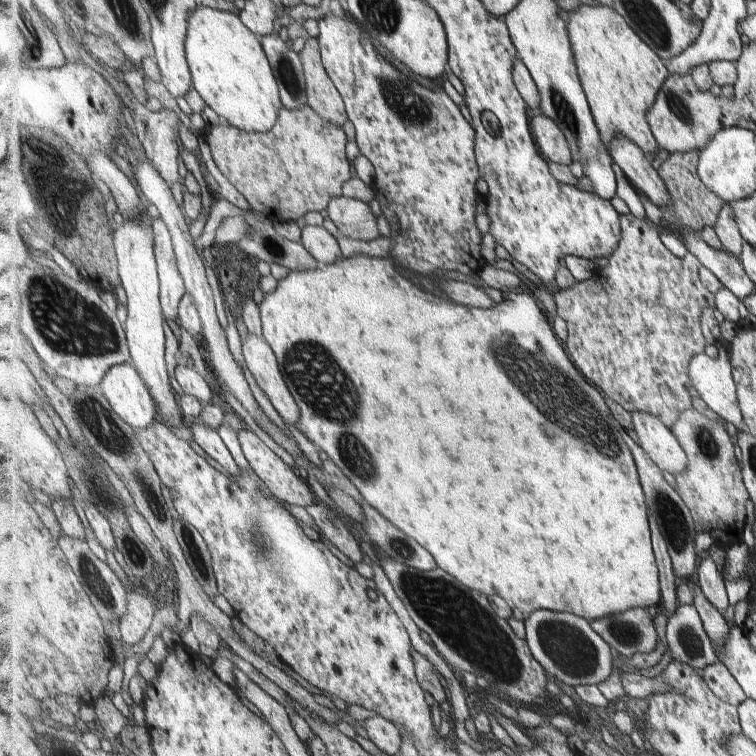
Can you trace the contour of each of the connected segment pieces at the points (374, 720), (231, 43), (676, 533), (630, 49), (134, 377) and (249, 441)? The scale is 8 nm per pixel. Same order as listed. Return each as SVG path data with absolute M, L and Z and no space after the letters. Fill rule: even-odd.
M379 716L370 717L364 724L370 741L387 755L395 755L400 752L403 744L403 736L388 719Z
M198 5L188 15L185 49L194 89L219 117L248 132L265 133L275 127L283 107L277 78L260 38L239 15Z
M626 431L623 432L624 442L628 446L628 451L632 453L632 458L635 460L637 471L640 474L640 484L644 488L648 510L649 512L654 511L654 514L657 515L657 523L663 537L667 540L668 552L672 559L674 572L679 577L688 580L688 577L695 572L695 567L699 566L703 557L703 554L698 554L697 550L695 550L695 536L699 532L695 529L695 520L691 515L691 510L685 505L676 488L673 488L663 478L662 469L649 457L649 454Z
M583 5L568 17L569 38L576 53L581 82L607 152L611 154L613 140L625 136L648 157L653 157L662 147L653 134L648 114L670 76L668 66L614 8Z
M131 362L114 365L100 387L115 413L133 429L147 429L158 420L156 403Z
M248 428L238 431L244 457L276 498L304 508L317 502L307 482L303 482L255 432Z

